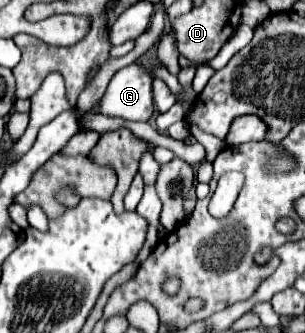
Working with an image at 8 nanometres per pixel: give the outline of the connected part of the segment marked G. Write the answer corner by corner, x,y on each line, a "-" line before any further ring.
139,63
119,69
97,111
127,121
149,121
153,113
153,77
149,71

